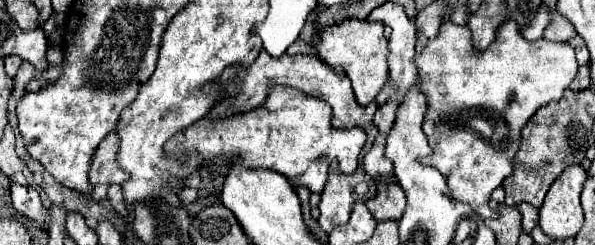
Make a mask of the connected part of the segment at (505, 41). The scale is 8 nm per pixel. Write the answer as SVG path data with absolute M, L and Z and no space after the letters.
M444 21L440 33L428 41L420 55L414 57L414 63L418 65L418 73L422 77L420 89L426 93L428 99L428 111L424 115L422 131L432 147L432 155L424 157L422 161L436 167L446 177L450 195L456 201L468 203L482 219L496 217L496 213L488 207L490 193L500 187L508 175L512 175L522 127L542 105L558 101L570 81L576 77L578 63L574 57L574 49L568 43L564 45L548 39L526 41L520 29L516 29L512 21L506 21L496 29L496 39L492 41L492 47L478 51L472 45L472 33L468 27Z

